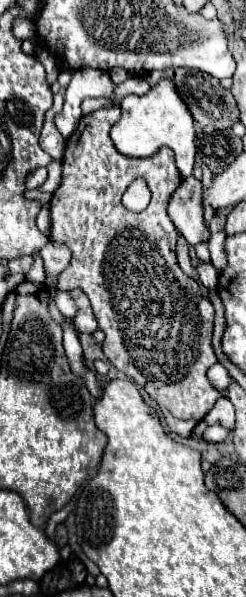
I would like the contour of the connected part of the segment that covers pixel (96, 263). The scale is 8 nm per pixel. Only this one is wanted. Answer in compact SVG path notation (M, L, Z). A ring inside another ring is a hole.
M119 106L95 110L81 118L77 130L67 140L63 156L63 182L51 200L51 240L67 244L71 250L71 262L59 276L59 290L81 288L89 296L99 328L105 332L103 352L107 360L135 380L137 386L141 386L153 400L157 400L171 432L187 436L195 426L177 426L177 420L197 424L215 404L215 400L225 394L225 390L217 390L207 378L207 370L217 362L211 346L215 312L213 304L201 294L201 286L179 268L175 258L179 230L167 214L167 204L181 184L181 174L175 166L173 150L161 148L149 158L123 156L117 152L109 136L111 126L119 118ZM139 176L149 184L151 202L143 212L131 212L121 204L121 196Z

